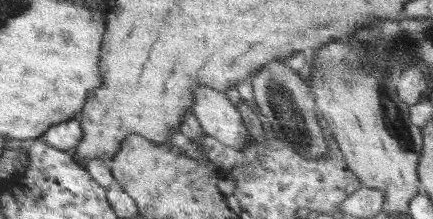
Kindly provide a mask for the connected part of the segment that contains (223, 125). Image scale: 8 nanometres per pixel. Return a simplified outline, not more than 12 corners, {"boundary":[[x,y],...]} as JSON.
{"boundary":[[200,84],[192,111],[204,134],[251,143],[237,106]]}

